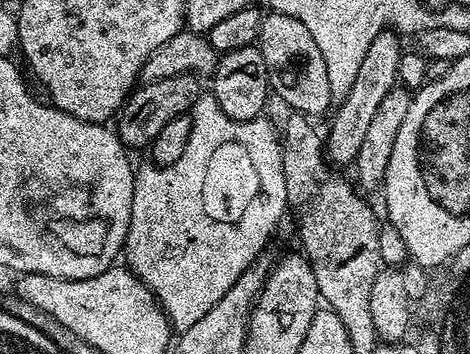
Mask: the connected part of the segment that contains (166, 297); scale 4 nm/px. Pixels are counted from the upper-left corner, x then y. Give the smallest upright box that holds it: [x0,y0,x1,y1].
[123,92,289,332]

